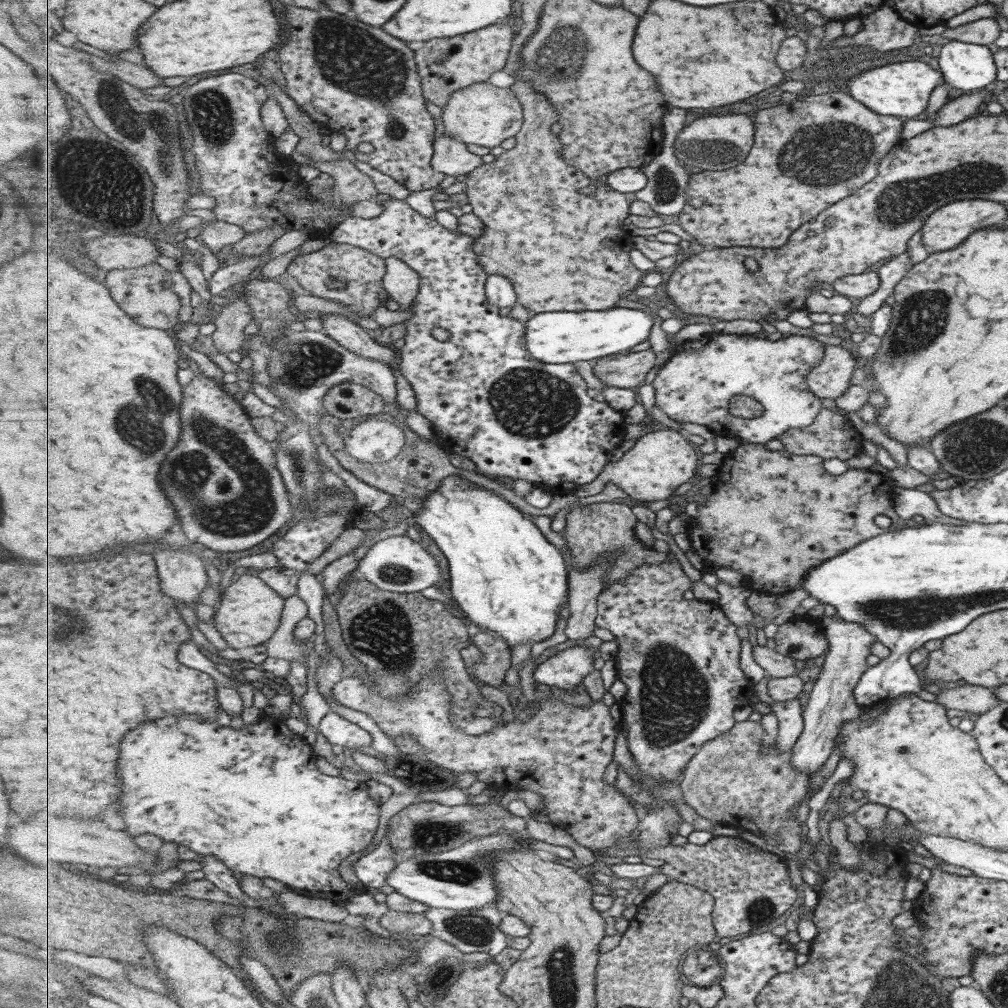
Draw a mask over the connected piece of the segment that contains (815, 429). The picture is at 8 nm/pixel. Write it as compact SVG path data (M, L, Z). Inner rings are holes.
M823 406L820 414L817 416L817 420L811 426L790 429L779 439L788 452L804 456L820 456L826 460L838 458L838 460L846 461L863 452L862 436L852 428L850 420L846 416L842 416L840 412L828 410L828 408Z

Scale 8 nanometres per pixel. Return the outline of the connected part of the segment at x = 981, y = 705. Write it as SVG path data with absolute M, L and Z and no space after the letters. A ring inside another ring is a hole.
M970 684L948 688L935 695L938 704L944 705L947 709L965 710L968 714L981 715L1000 702L994 690Z

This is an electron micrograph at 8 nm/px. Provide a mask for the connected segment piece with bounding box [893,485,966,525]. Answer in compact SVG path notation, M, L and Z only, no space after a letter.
M894 486L893 502L896 514L903 520L919 513L927 522L949 525L966 523L964 520L953 520L949 516L942 514L932 495L926 493L926 491L918 491L916 487Z

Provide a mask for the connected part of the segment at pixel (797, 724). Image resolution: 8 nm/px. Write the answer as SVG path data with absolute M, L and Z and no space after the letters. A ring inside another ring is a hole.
M798 697L776 702L772 708L780 719L780 736L776 749L782 753L791 752L805 731L804 702Z

